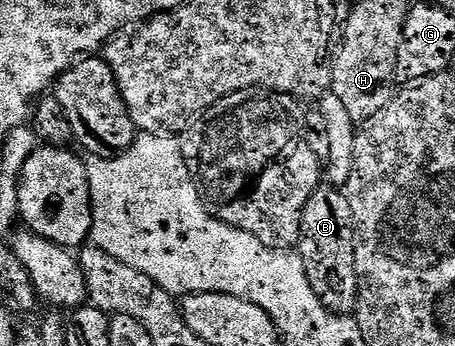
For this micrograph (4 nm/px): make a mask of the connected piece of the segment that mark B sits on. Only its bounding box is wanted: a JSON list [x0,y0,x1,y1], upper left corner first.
[298,183,358,314]

